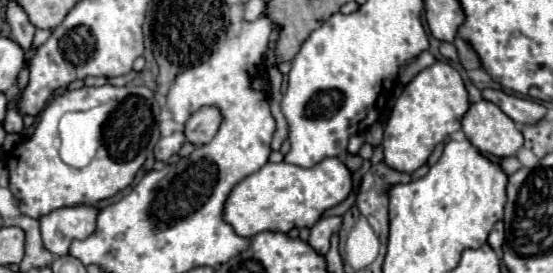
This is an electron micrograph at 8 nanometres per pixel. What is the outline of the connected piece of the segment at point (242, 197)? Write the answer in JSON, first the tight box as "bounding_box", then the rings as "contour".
{"bounding_box":[224,157,352,237],"contour":[[[330,157],[316,167],[304,169],[298,165],[266,163],[260,171],[240,181],[224,207],[224,219],[242,237],[254,237],[262,231],[288,233],[290,229],[314,227],[324,211],[342,203],[352,191],[352,173],[342,159]]]}

